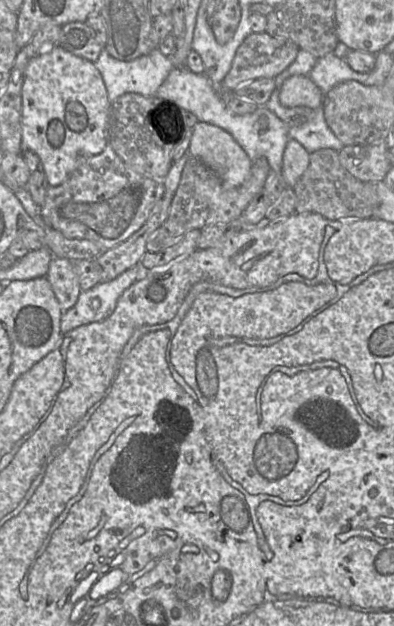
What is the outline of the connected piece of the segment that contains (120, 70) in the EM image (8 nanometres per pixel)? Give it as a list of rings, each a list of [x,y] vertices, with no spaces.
[[[157,47],[149,54],[132,61],[117,60],[109,55],[106,50],[103,50],[94,65],[103,78],[108,99],[111,103],[120,96],[131,92],[148,97],[155,96],[158,88],[175,67],[173,60],[165,56]]]

